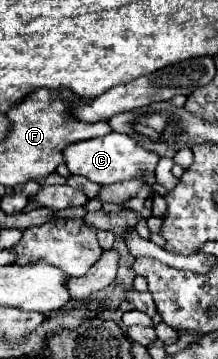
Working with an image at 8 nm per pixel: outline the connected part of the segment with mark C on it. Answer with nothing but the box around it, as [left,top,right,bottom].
[62,133,156,185]

